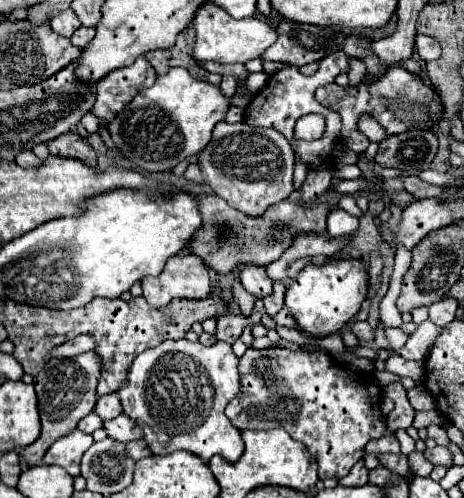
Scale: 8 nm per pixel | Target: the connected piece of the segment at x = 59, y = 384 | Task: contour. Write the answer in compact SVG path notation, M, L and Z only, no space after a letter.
M90 351L78 357L54 357L34 377L34 387L38 393L38 409L42 419L42 435L36 439L36 443L24 449L24 455L30 465L40 465L50 445L56 439L64 437L66 433L74 431L80 419L84 419L94 409L94 403L98 401L96 385L100 371L102 371L102 359L98 359L98 353Z

